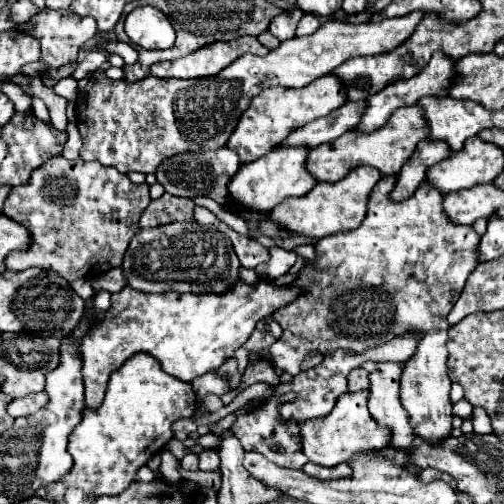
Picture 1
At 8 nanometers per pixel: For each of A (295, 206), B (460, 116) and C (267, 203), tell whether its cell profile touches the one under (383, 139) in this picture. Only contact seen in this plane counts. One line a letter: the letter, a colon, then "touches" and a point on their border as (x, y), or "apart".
A: touches (351, 170)
B: touches (425, 118)
C: touches (308, 169)

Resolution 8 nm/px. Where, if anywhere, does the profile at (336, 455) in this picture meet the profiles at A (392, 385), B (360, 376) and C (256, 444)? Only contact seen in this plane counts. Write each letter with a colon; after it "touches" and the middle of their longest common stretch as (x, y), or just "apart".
A: touches (376, 419)
B: touches (358, 391)
C: touches (302, 445)

